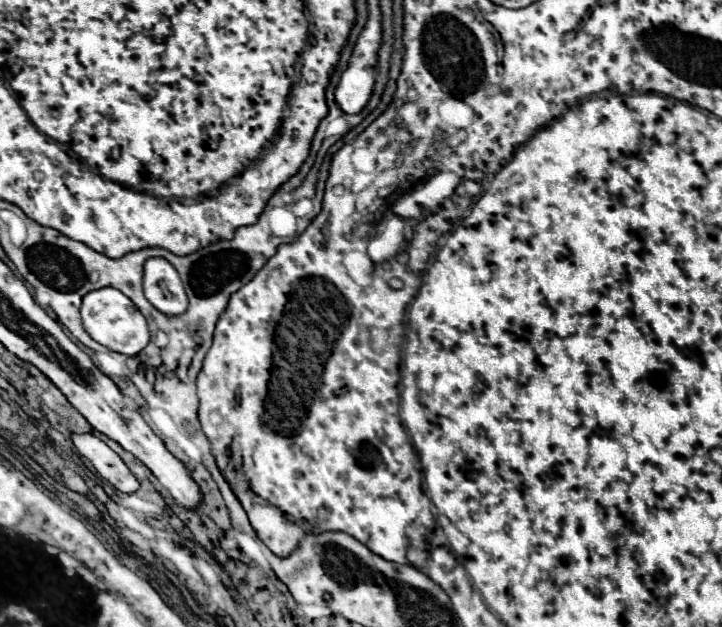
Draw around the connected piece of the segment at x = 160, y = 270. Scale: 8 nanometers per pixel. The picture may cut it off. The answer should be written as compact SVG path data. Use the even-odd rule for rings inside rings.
M148 259L144 263L144 295L164 315L182 315L188 307L182 281L176 269L164 259Z

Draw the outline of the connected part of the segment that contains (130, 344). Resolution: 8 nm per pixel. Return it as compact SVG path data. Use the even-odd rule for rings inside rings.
M104 287L98 291L90 291L82 299L82 323L86 333L98 341L100 345L108 347L110 351L122 353L122 355L138 355L146 345L148 345L148 325L144 315L136 309L136 305L118 289Z

